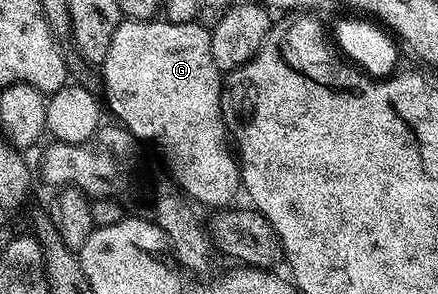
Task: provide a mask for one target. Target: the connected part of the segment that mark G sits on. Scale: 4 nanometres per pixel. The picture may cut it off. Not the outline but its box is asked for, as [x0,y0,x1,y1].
[100,18,240,210]

